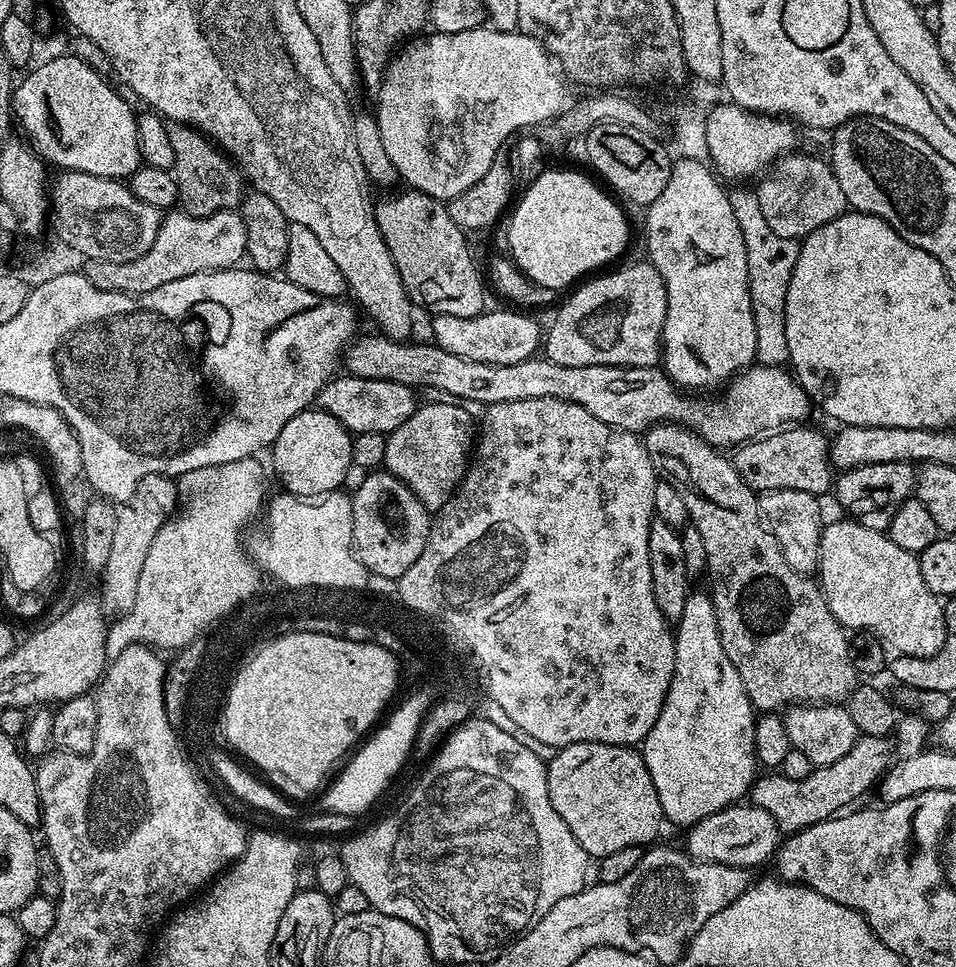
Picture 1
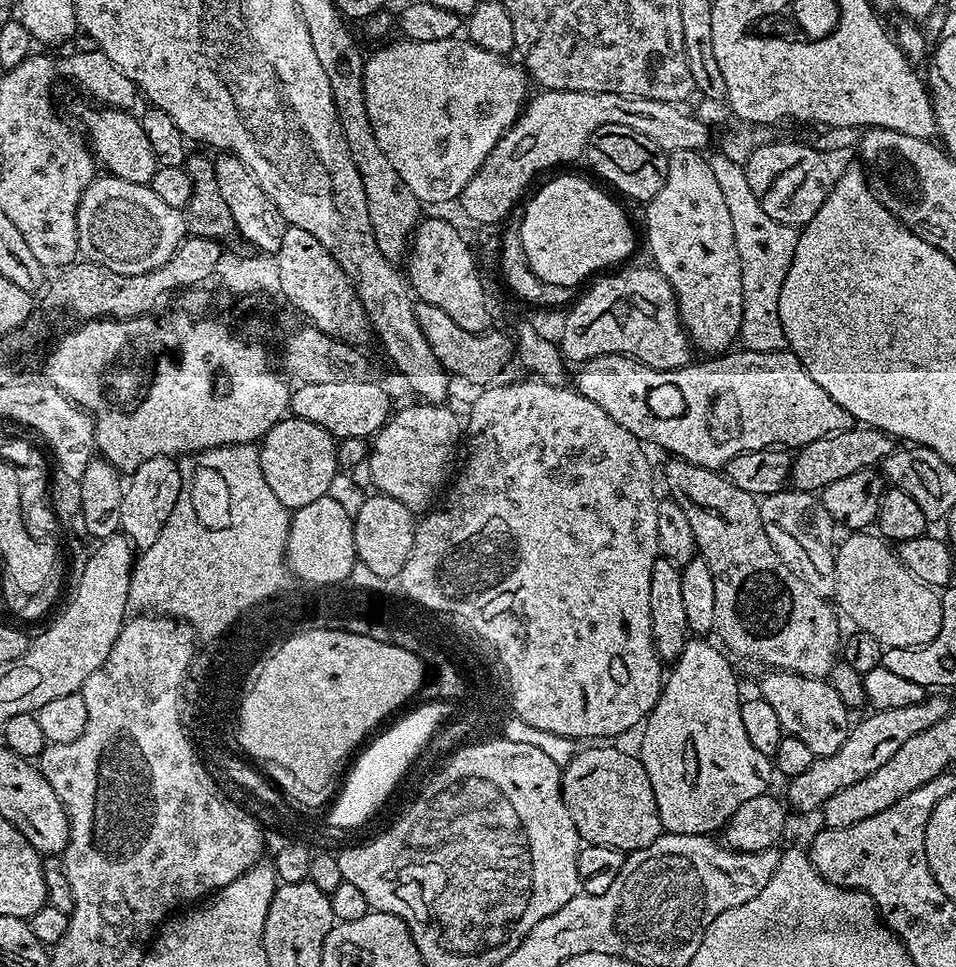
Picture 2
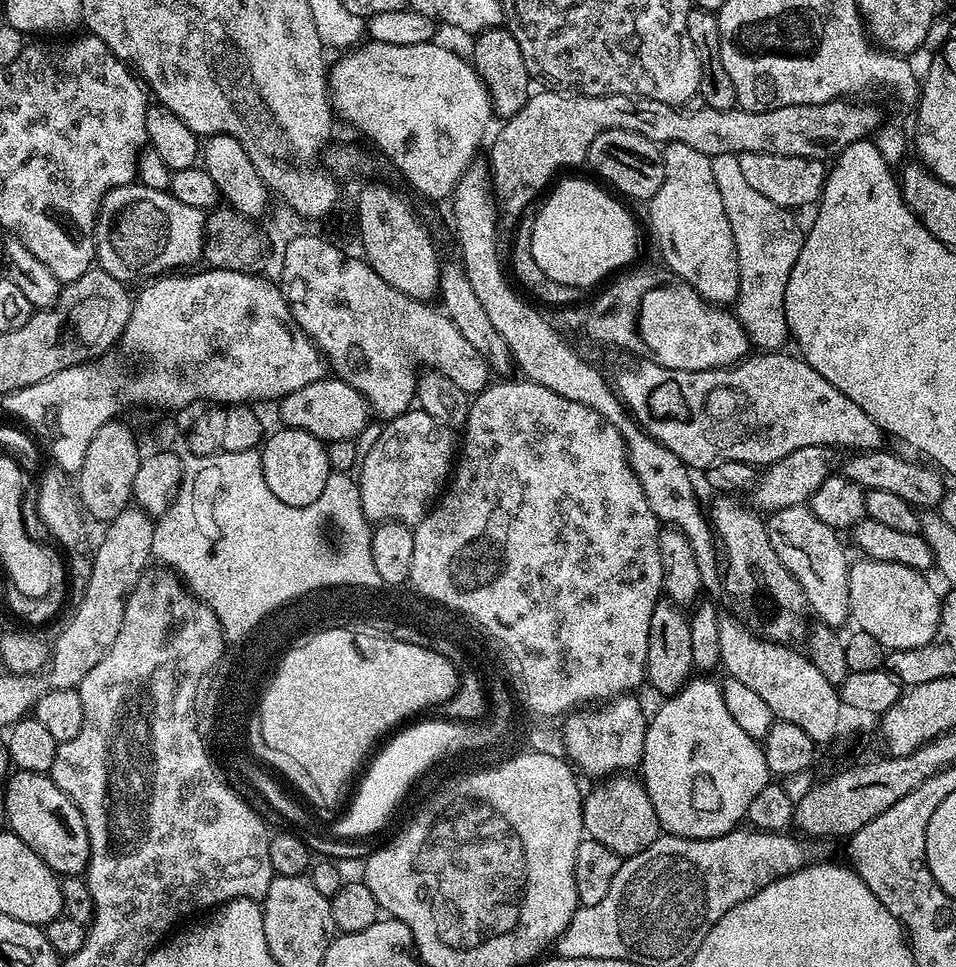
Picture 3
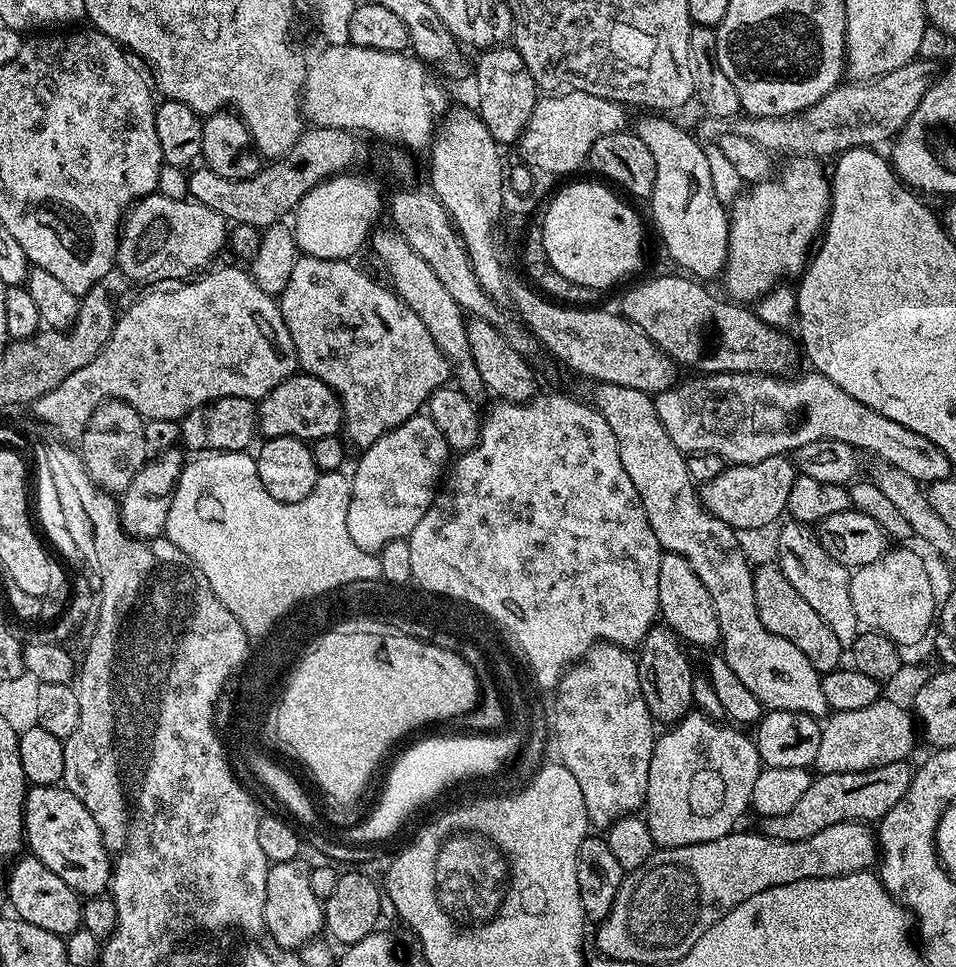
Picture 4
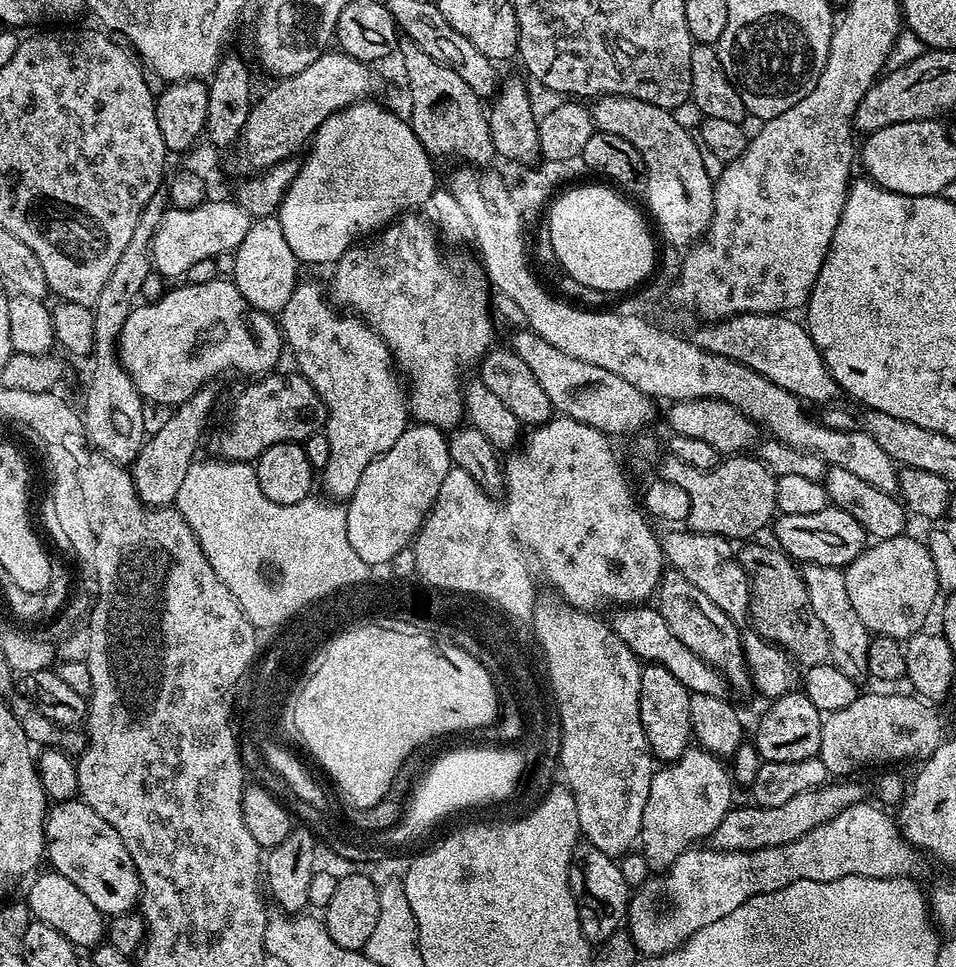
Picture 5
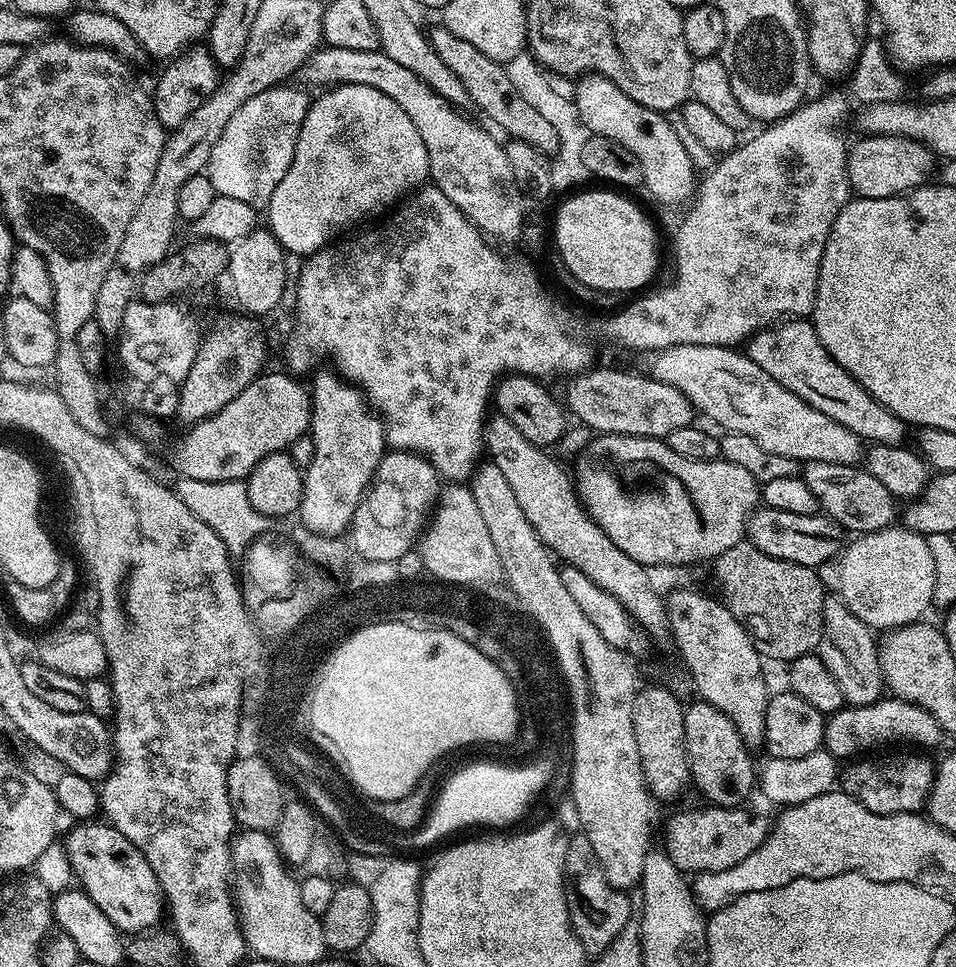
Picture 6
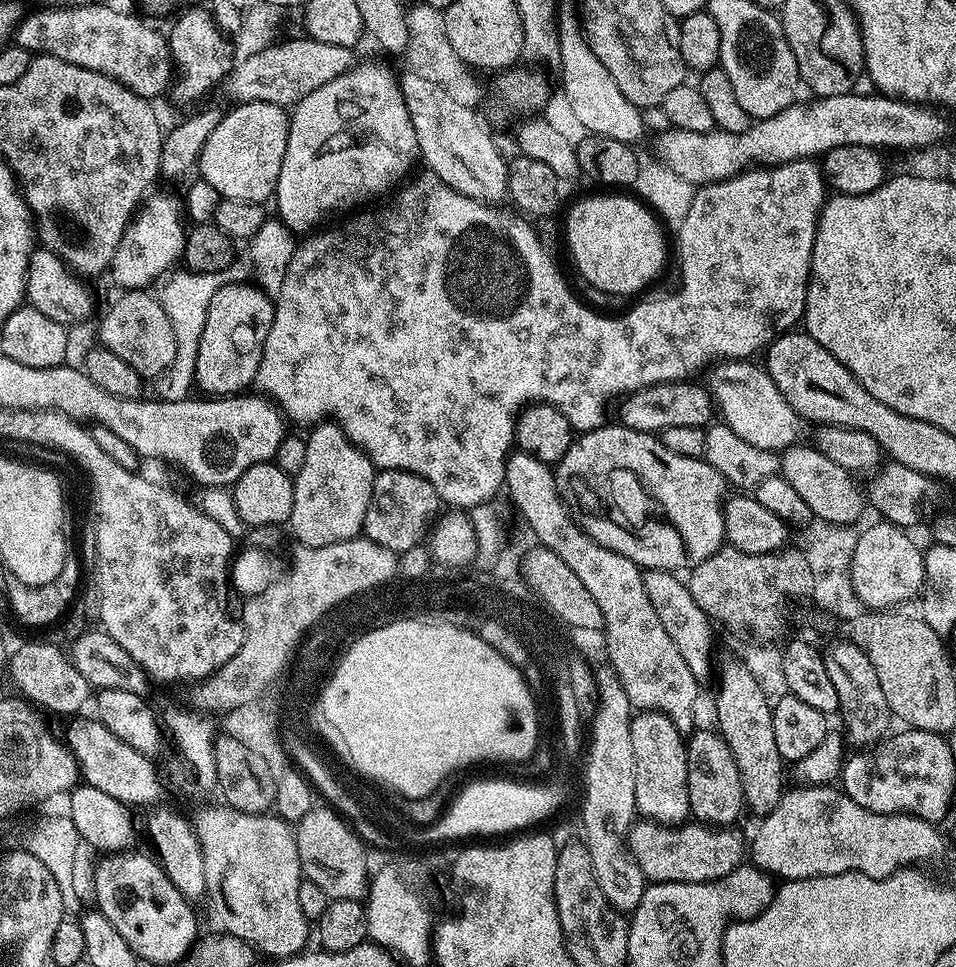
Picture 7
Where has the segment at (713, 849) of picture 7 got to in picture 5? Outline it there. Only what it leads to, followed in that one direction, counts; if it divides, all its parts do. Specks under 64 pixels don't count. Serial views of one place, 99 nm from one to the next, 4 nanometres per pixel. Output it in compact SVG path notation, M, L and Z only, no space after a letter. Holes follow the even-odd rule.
M840 778L824 784L821 788L806 790L795 798L782 802L782 806L734 806L725 816L715 821L716 829L712 832L711 847L718 852L749 852L794 842L802 838L802 834L810 834L814 826L822 826L822 822L828 822L830 818L846 810L846 806L854 806L865 799L863 786L855 784L854 780Z

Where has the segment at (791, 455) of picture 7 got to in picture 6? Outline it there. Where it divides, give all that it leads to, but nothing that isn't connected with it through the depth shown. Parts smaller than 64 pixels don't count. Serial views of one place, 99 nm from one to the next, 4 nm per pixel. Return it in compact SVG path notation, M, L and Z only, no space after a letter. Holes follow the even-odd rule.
M807 462L803 465L802 475L814 498L818 498L820 512L838 522L849 533L877 532L889 527L895 521L892 520L895 516L897 519L896 497L890 494L890 490L886 490L886 486L882 486L882 482L878 482L878 478L874 478L874 474L868 472L867 467L834 462Z

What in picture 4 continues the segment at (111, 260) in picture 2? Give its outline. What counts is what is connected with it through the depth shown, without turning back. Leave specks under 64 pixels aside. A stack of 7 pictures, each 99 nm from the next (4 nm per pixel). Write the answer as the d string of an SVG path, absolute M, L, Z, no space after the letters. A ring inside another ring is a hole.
M159 194L143 196L124 213L120 240L116 244L115 267L118 272L120 268L128 280L180 282L208 266L203 264L210 263L219 254L229 236L229 221L210 210L210 206L202 206L191 198L175 200Z

